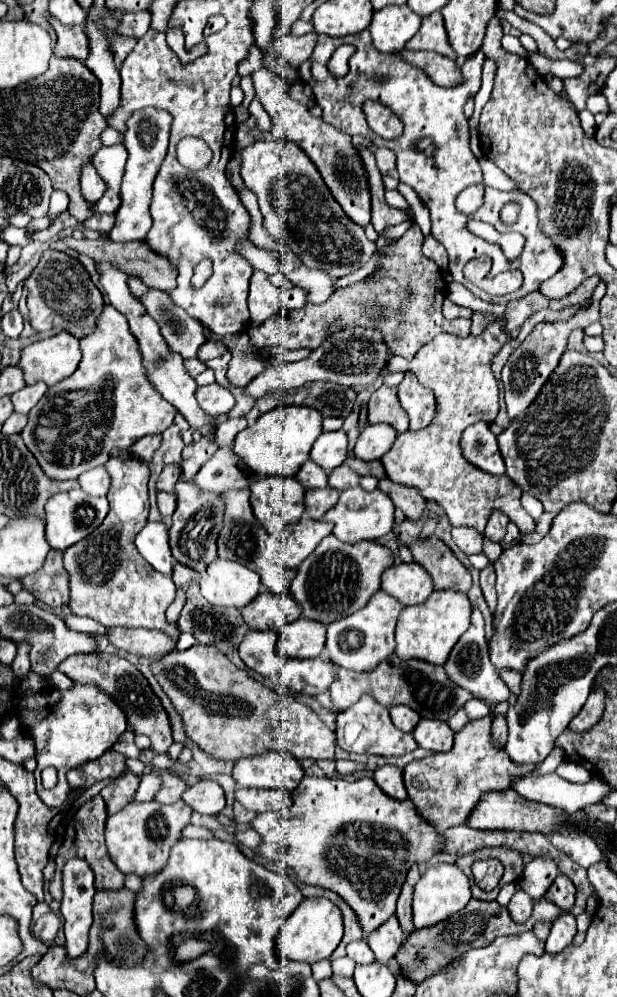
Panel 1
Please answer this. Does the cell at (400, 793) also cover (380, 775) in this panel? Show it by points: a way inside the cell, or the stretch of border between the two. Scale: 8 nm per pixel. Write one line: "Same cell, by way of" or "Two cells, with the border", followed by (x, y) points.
Same cell, by way of (393, 777)

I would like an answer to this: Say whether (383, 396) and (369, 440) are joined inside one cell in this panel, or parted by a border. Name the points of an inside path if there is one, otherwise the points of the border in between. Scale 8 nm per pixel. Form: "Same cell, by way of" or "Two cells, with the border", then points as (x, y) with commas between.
Two cells, with the border (368, 425), (388, 423), (391, 424), (397, 430), (398, 434)

